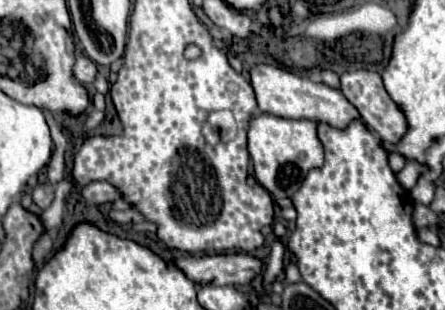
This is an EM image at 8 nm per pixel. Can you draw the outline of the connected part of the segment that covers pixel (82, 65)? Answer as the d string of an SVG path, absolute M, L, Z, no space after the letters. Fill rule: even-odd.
M78 55L76 65L74 65L74 77L80 83L92 83L96 77L96 65L88 57Z

